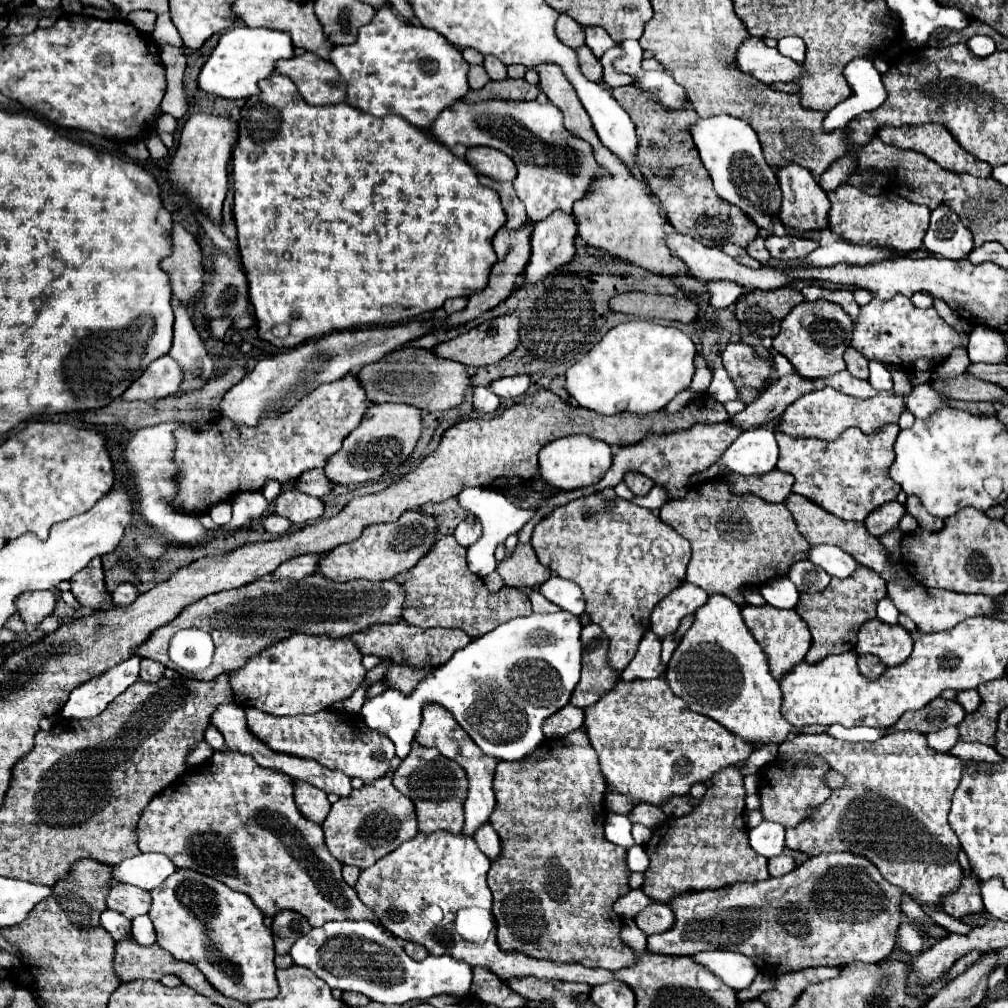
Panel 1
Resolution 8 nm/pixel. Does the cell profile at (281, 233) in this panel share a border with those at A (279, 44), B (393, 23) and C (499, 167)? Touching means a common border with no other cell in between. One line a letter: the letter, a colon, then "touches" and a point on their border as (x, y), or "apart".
A: touches (258, 86)
B: touches (385, 115)
C: touches (471, 165)

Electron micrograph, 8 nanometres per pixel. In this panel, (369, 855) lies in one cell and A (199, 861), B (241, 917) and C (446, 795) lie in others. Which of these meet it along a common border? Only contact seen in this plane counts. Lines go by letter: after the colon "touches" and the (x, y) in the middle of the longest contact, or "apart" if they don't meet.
A: touches (327, 847)
B: apart
C: touches (409, 798)

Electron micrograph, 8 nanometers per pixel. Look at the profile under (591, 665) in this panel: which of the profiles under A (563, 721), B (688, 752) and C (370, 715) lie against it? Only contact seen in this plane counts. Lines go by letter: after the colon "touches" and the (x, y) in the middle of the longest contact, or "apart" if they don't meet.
A: touches (576, 706)
B: touches (602, 696)
C: touches (580, 664)

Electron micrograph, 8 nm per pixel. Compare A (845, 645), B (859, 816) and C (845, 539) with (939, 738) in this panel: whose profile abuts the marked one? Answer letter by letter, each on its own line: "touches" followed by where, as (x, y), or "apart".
A: apart
B: touches (934, 748)
C: apart

